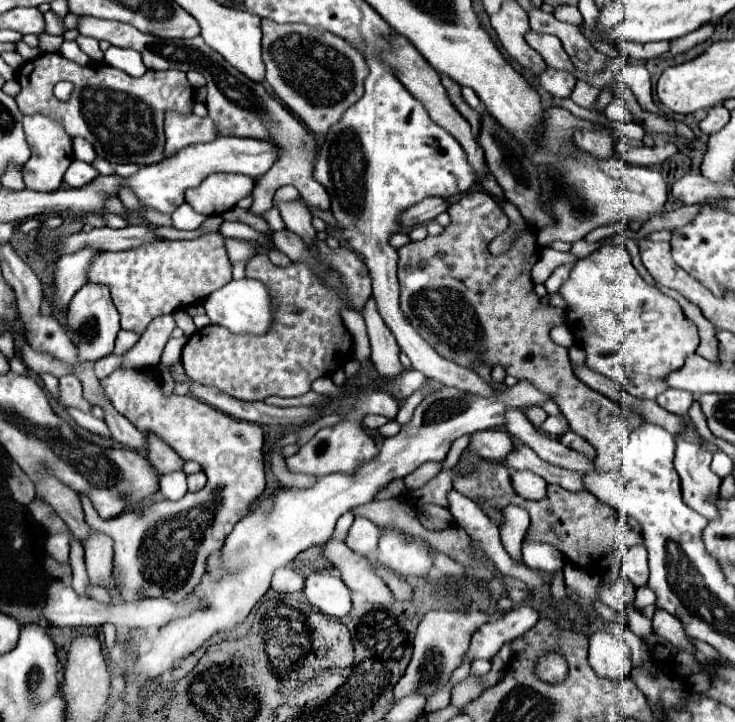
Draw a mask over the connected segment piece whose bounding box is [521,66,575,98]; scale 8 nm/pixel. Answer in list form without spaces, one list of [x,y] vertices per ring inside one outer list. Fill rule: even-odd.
[[[547,66],[541,74],[533,74],[531,70],[523,68],[521,76],[529,82],[529,84],[539,84],[539,88],[543,88],[545,92],[549,92],[553,98],[567,98],[573,92],[575,86],[575,78],[571,76],[571,72],[565,70],[557,70]]]

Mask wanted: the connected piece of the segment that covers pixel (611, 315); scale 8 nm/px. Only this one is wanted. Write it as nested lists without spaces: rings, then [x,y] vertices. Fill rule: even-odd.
[[[601,246],[587,258],[577,260],[569,280],[559,290],[565,300],[565,324],[571,330],[575,344],[585,350],[585,364],[623,386],[629,396],[657,398],[667,390],[665,376],[685,366],[685,360],[695,354],[699,346],[697,326],[685,316],[677,300],[663,294],[655,286],[647,284],[635,266],[625,246]]]

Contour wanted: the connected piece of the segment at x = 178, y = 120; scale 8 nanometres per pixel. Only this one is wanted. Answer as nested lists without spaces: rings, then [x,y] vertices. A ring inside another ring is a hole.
[[[165,112],[165,158],[175,156],[181,148],[197,142],[215,140],[217,128],[209,116],[201,118],[195,114],[179,114],[179,112]]]

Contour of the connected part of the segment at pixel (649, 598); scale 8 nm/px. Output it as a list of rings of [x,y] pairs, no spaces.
[[[647,586],[637,588],[637,592],[635,592],[635,604],[637,604],[639,608],[643,608],[643,606],[647,606],[647,604],[653,604],[653,602],[655,602],[655,596],[653,596],[653,592],[651,592]]]

